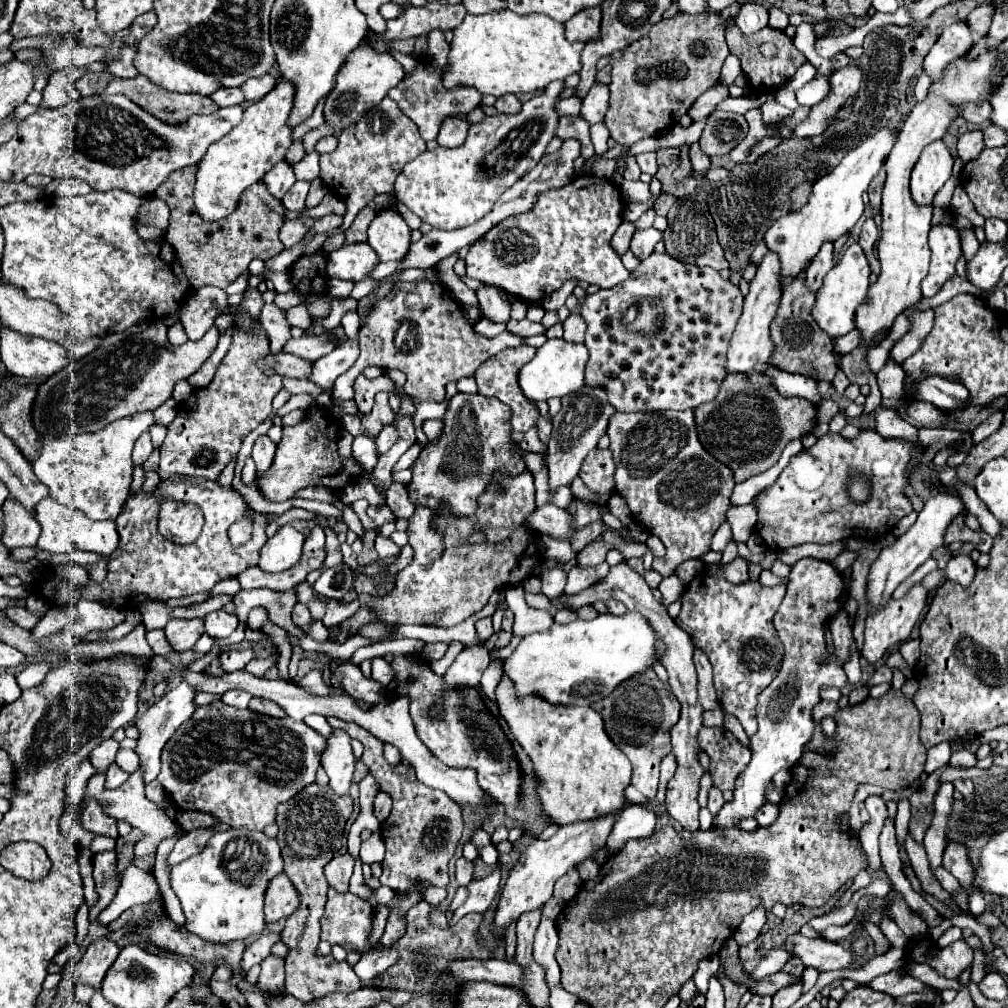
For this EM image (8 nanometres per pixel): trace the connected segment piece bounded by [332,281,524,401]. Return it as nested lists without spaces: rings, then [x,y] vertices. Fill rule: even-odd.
[[[430,281],[396,283],[394,291],[390,291],[390,295],[382,299],[382,303],[378,303],[378,311],[374,311],[370,323],[360,331],[358,339],[360,357],[350,367],[350,371],[338,377],[338,383],[332,391],[332,399],[336,401],[354,399],[352,385],[368,365],[376,365],[382,369],[400,369],[408,377],[404,385],[404,391],[408,395],[418,399],[444,401],[444,387],[448,381],[458,381],[466,375],[474,375],[486,359],[500,353],[502,349],[522,345],[524,341],[522,337],[508,331],[500,333],[494,339],[476,335],[472,331],[472,325],[464,321],[464,311],[452,299],[448,289]]]

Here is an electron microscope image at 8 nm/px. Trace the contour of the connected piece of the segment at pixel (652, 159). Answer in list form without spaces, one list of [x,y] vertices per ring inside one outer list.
[[[648,151],[648,153],[640,153],[636,155],[636,161],[638,161],[638,167],[648,173],[648,175],[654,175],[658,171],[658,165],[656,165],[656,153]]]

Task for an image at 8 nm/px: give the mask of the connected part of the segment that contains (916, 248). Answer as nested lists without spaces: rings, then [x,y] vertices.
[[[982,37],[978,41],[978,45],[974,45],[968,53],[964,53],[962,57],[954,59],[954,63],[950,63],[950,67],[944,71],[944,77],[942,81],[938,83],[932,83],[930,85],[930,91],[928,91],[928,97],[922,101],[922,103],[916,103],[916,107],[912,109],[908,121],[904,123],[902,127],[902,133],[896,141],[896,145],[892,147],[890,155],[888,155],[888,161],[886,161],[886,171],[888,171],[888,179],[886,179],[886,185],[884,185],[884,191],[882,191],[882,233],[880,233],[880,241],[878,241],[878,261],[880,261],[880,275],[876,279],[876,283],[870,285],[868,289],[868,295],[866,299],[862,301],[862,305],[856,309],[856,319],[854,319],[854,325],[860,333],[860,343],[856,349],[852,349],[850,353],[846,353],[842,357],[842,361],[838,363],[840,369],[846,373],[846,377],[852,379],[852,383],[856,385],[870,385],[872,389],[876,387],[876,373],[868,367],[866,363],[866,355],[868,355],[868,347],[874,343],[874,337],[876,335],[882,335],[884,331],[890,331],[892,325],[894,325],[894,319],[908,307],[916,305],[922,297],[922,291],[920,291],[920,281],[926,277],[926,271],[928,271],[928,263],[930,263],[930,247],[928,247],[928,231],[930,231],[930,219],[932,219],[932,207],[914,207],[914,201],[910,199],[910,171],[914,167],[914,163],[918,161],[920,153],[924,151],[926,145],[930,145],[934,139],[942,139],[942,135],[946,133],[948,125],[958,117],[956,109],[952,107],[952,103],[962,103],[962,101],[988,101],[990,95],[994,93],[994,87],[998,85],[992,85],[992,77],[994,77],[994,59],[998,59],[996,55],[996,49],[994,51],[986,51],[984,49],[984,43],[986,43],[986,37]]]

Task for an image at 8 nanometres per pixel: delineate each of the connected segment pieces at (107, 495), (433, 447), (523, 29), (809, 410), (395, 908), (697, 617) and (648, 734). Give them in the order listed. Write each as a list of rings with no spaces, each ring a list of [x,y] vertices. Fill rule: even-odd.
[[[152,413],[132,415],[130,419],[120,419],[110,423],[98,433],[70,435],[60,439],[40,439],[40,455],[32,463],[36,477],[48,487],[50,497],[84,511],[90,519],[110,519],[114,521],[130,493],[132,483],[132,463],[130,453],[134,441],[150,429],[154,423]]]
[[[458,393],[448,401],[446,415],[442,417],[442,433],[428,441],[418,461],[412,465],[412,479],[406,485],[410,501],[420,507],[428,507],[434,513],[450,513],[452,517],[474,517],[476,499],[496,479],[498,473],[512,477],[526,471],[526,463],[520,453],[512,453],[516,443],[512,441],[512,411],[508,405],[494,397],[480,393]]]
[[[496,11],[484,15],[466,15],[462,25],[454,29],[454,39],[448,53],[448,69],[442,73],[442,83],[446,89],[454,87],[474,87],[482,95],[502,97],[506,93],[534,93],[544,91],[552,81],[562,81],[572,73],[580,71],[580,53],[584,43],[570,43],[564,37],[564,23],[554,23],[546,15],[518,17],[514,11]]]
[[[762,373],[728,375],[712,403],[694,409],[696,433],[704,449],[734,471],[736,483],[778,463],[788,441],[808,435],[816,425],[816,405],[800,397],[782,397]]]
[[[330,717],[330,727],[342,727],[352,739],[358,739],[364,745],[362,761],[378,779],[378,785],[384,793],[388,793],[394,801],[390,817],[380,825],[380,835],[386,845],[386,857],[382,861],[382,875],[380,885],[386,885],[394,891],[394,899],[388,903],[390,915],[386,921],[384,935],[380,937],[380,943],[384,947],[392,947],[402,933],[406,933],[406,913],[416,903],[422,901],[422,889],[424,887],[446,887],[448,877],[448,861],[454,855],[454,849],[458,845],[458,839],[462,835],[462,811],[456,801],[452,801],[446,793],[426,787],[424,783],[418,783],[414,779],[414,769],[406,765],[390,765],[386,763],[382,755],[384,743],[370,735],[368,731],[362,731],[358,725],[342,723],[340,719]]]
[[[700,573],[688,583],[682,595],[682,609],[674,619],[674,623],[690,635],[694,647],[702,649],[710,659],[714,667],[714,687],[716,687],[722,711],[734,715],[742,723],[748,737],[752,737],[756,731],[758,695],[762,689],[766,689],[772,683],[772,679],[778,675],[778,667],[782,665],[784,651],[774,631],[772,617],[776,615],[785,594],[786,585],[782,584],[776,587],[762,587],[758,581],[746,581],[742,585],[734,585],[724,577],[716,577],[712,573],[704,573],[704,575]]]
[[[646,669],[622,681],[608,697],[592,703],[592,709],[602,715],[606,733],[614,745],[622,749],[622,753],[630,759],[634,769],[632,785],[648,799],[654,799],[658,789],[660,761],[672,751],[670,727],[678,721],[680,715],[680,703],[670,693],[668,683],[662,683],[654,671]]]

